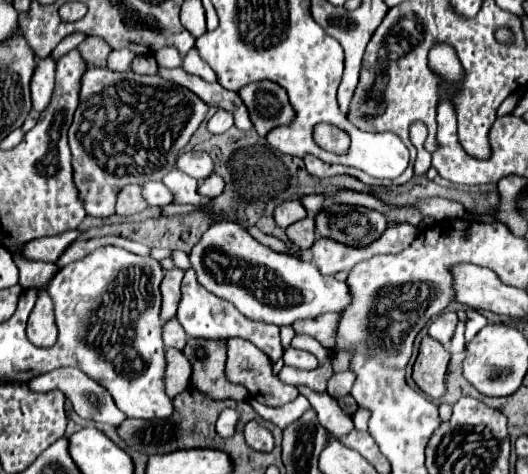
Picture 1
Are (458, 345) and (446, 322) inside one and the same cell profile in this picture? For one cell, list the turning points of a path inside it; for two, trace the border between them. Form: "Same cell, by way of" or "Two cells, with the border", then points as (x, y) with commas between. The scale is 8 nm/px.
Two cells, with the border (447, 347), (454, 335), (457, 323), (459, 321)

